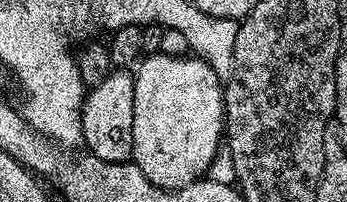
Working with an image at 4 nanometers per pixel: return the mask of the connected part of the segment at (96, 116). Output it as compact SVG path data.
M111 71L95 86L86 90L83 98L83 139L86 152L109 163L130 162L133 151L133 91L135 78L127 71Z

